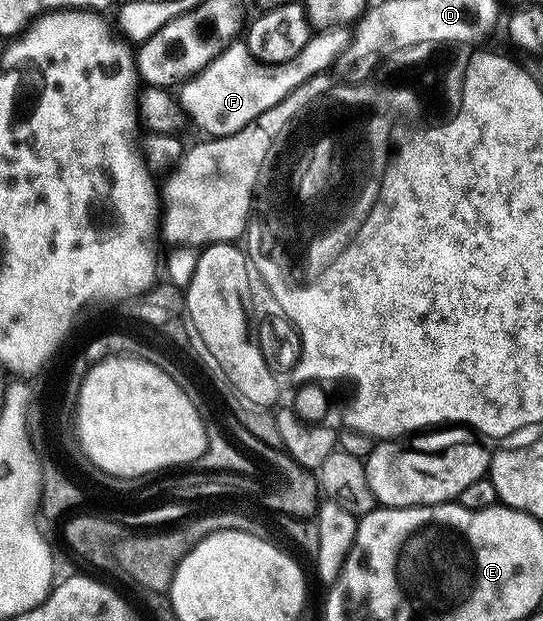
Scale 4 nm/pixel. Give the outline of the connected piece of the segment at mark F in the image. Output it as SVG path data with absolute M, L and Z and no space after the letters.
M329 28L309 37L306 48L285 62L260 62L249 52L243 41L227 46L208 67L188 79L178 90L178 101L184 112L202 129L205 135L221 138L230 136L250 124L266 108L274 108L278 100L286 100L294 88L306 84L315 74L331 71L336 58L346 47L350 34L344 28Z

